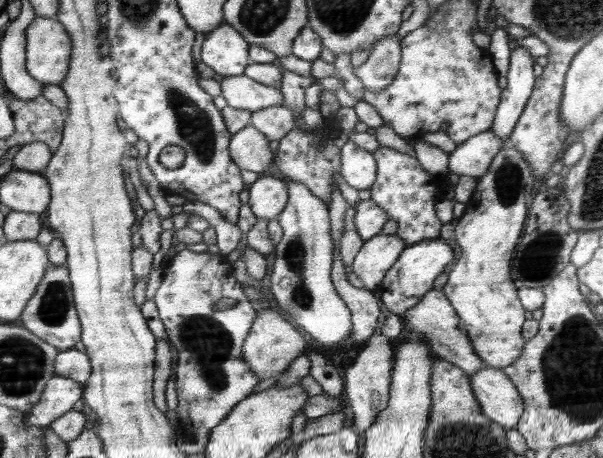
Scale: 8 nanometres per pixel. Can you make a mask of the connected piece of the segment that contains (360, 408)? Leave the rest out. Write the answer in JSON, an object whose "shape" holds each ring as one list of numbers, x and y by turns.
{"shape":[[374,334,369,337,365,348,359,351,353,364,346,371,344,388,345,402,352,407,354,422,350,425,360,434,366,431,378,417,382,409,386,409,389,402,389,387,391,384,391,369,393,367,390,358,395,352,391,346,393,339,382,334]]}

